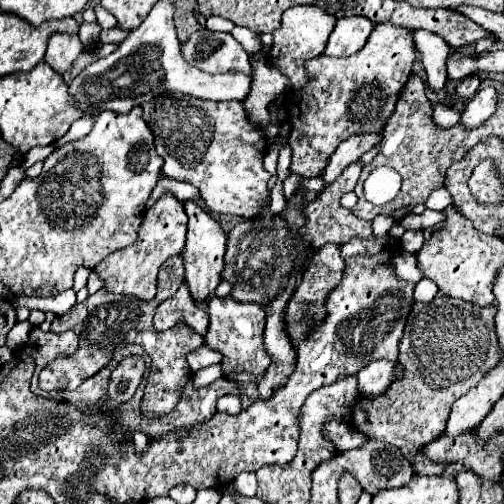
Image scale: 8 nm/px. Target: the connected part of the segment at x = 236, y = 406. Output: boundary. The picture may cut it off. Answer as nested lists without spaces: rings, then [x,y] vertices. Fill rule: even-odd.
[[[224,394],[218,398],[218,410],[220,412],[230,412],[230,414],[236,414],[240,412],[240,396],[238,394]]]

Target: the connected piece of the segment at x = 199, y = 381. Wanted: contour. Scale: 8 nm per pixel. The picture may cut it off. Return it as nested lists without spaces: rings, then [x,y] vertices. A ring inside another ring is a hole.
[[[216,364],[216,366],[208,366],[208,368],[202,368],[202,370],[194,372],[192,380],[194,380],[196,388],[202,388],[202,386],[212,384],[220,376],[222,376],[222,368],[220,368],[220,364]]]

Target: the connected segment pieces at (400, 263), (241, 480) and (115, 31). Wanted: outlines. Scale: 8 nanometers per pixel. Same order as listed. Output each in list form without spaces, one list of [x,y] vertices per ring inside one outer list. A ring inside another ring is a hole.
[[[406,250],[400,252],[400,254],[396,256],[394,266],[396,266],[396,276],[398,276],[398,278],[410,280],[410,282],[420,282],[420,280],[424,278],[422,270],[418,268],[418,260],[416,260],[416,256],[410,254],[410,252],[406,252]]]
[[[242,472],[235,479],[236,490],[246,496],[255,497],[258,487],[257,478],[254,472]]]
[[[117,27],[112,29],[102,29],[99,35],[99,41],[102,44],[106,43],[121,43],[127,36],[128,32]]]

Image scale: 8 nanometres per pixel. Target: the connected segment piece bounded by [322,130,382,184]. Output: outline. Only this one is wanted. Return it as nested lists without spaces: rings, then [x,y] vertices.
[[[382,130],[370,132],[370,134],[366,134],[366,136],[352,134],[350,138],[346,138],[346,140],[336,148],[336,152],[330,156],[330,162],[328,162],[328,166],[324,168],[322,178],[326,180],[326,184],[330,184],[336,176],[340,176],[340,172],[344,170],[344,166],[348,166],[350,162],[354,162],[356,158],[362,158],[372,146],[380,144],[380,140],[382,140]]]

